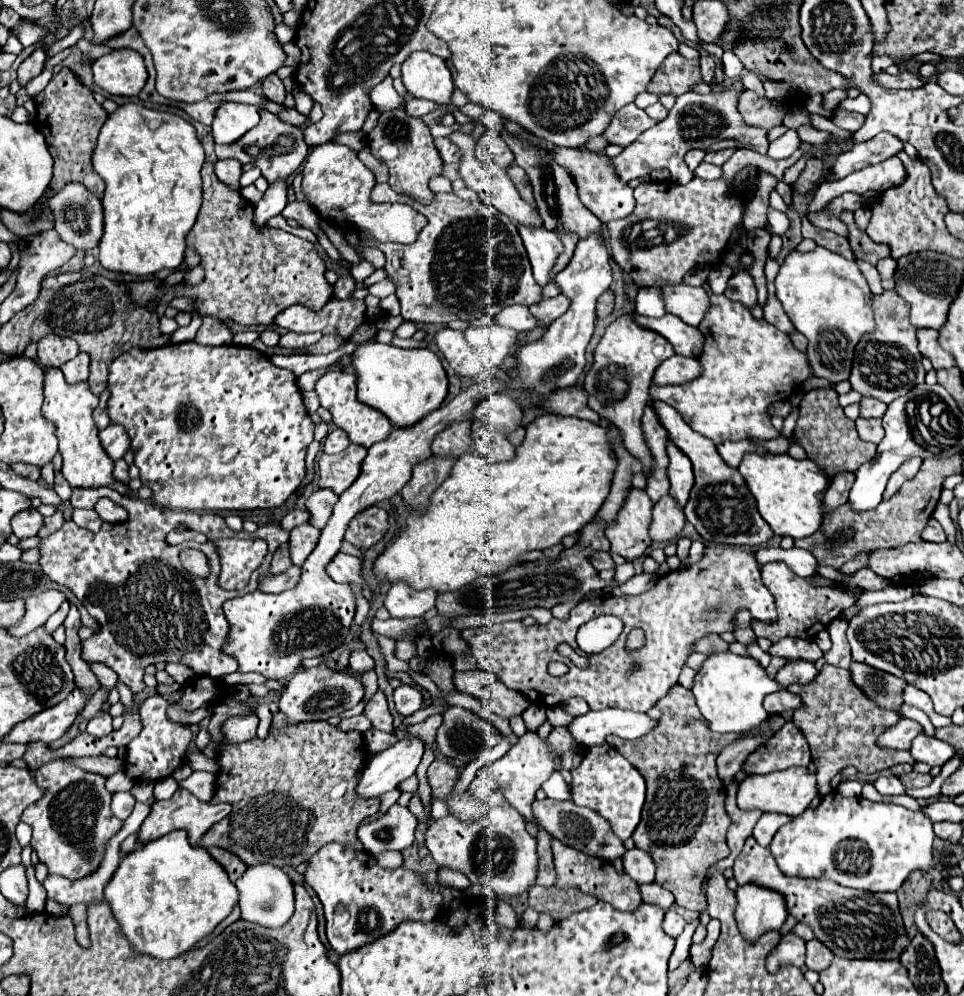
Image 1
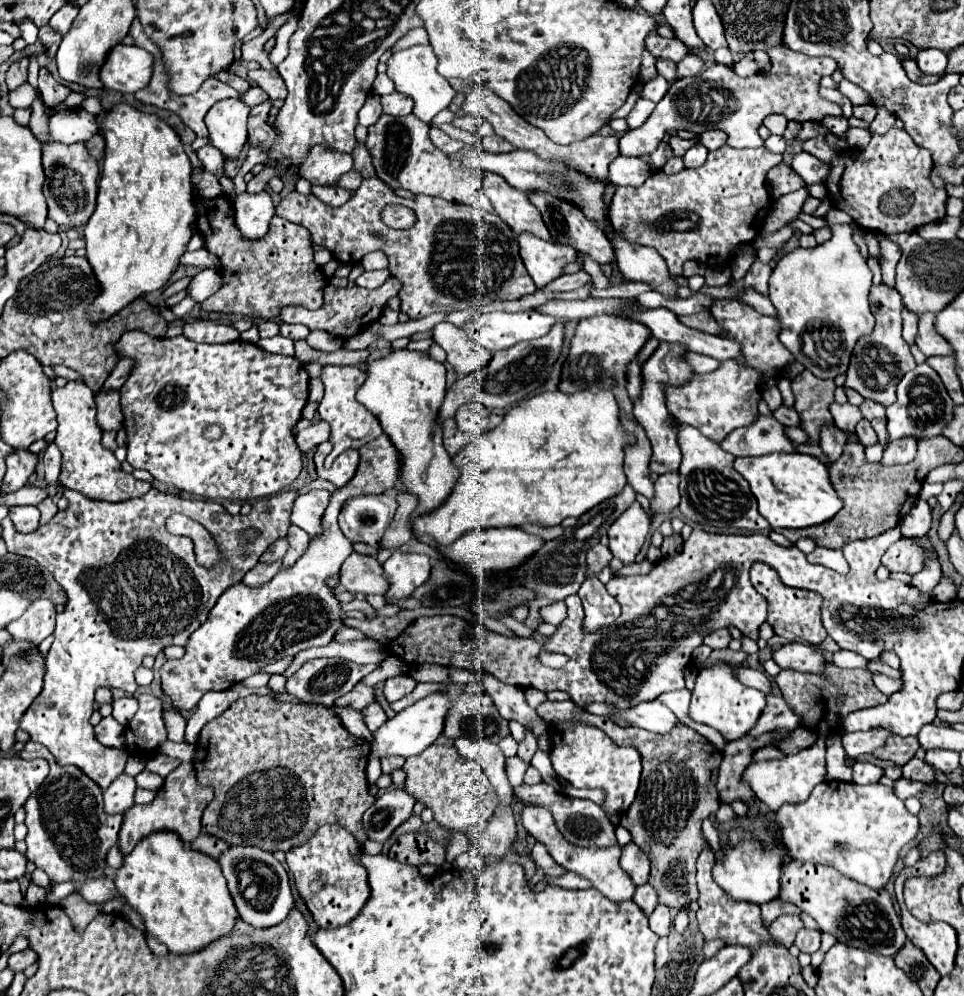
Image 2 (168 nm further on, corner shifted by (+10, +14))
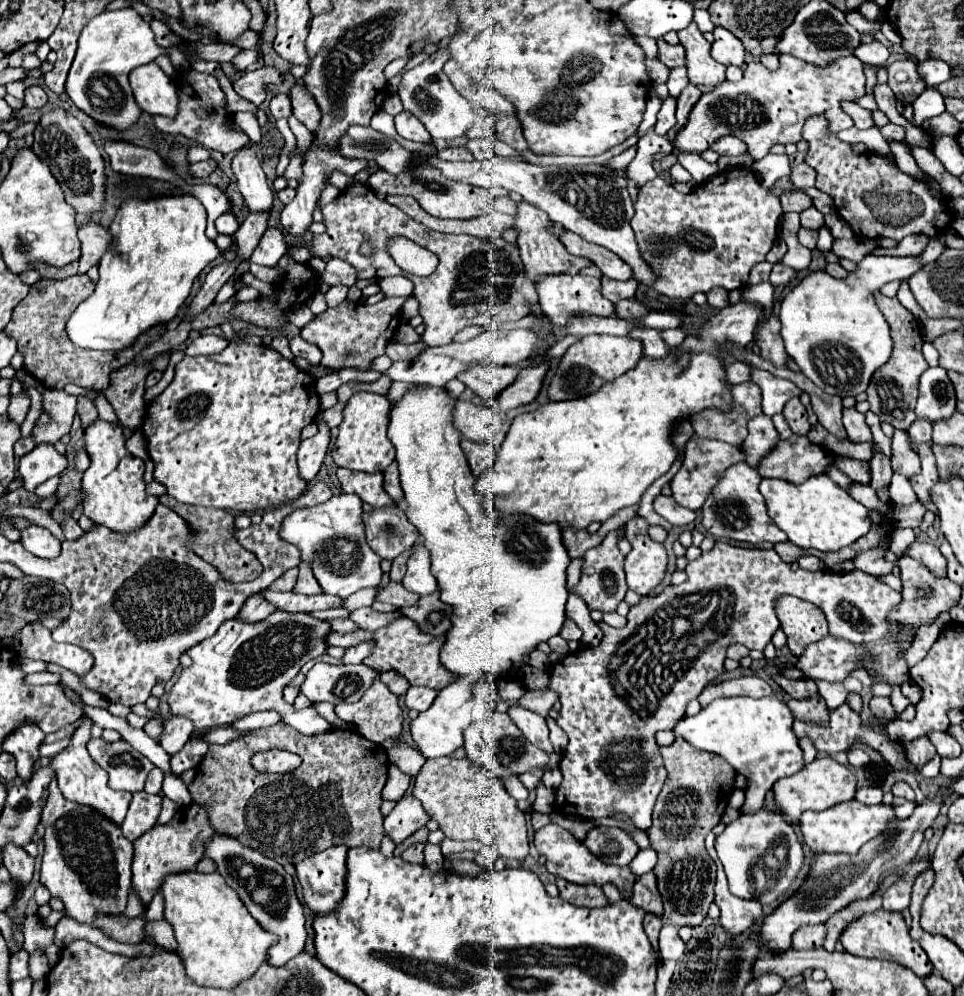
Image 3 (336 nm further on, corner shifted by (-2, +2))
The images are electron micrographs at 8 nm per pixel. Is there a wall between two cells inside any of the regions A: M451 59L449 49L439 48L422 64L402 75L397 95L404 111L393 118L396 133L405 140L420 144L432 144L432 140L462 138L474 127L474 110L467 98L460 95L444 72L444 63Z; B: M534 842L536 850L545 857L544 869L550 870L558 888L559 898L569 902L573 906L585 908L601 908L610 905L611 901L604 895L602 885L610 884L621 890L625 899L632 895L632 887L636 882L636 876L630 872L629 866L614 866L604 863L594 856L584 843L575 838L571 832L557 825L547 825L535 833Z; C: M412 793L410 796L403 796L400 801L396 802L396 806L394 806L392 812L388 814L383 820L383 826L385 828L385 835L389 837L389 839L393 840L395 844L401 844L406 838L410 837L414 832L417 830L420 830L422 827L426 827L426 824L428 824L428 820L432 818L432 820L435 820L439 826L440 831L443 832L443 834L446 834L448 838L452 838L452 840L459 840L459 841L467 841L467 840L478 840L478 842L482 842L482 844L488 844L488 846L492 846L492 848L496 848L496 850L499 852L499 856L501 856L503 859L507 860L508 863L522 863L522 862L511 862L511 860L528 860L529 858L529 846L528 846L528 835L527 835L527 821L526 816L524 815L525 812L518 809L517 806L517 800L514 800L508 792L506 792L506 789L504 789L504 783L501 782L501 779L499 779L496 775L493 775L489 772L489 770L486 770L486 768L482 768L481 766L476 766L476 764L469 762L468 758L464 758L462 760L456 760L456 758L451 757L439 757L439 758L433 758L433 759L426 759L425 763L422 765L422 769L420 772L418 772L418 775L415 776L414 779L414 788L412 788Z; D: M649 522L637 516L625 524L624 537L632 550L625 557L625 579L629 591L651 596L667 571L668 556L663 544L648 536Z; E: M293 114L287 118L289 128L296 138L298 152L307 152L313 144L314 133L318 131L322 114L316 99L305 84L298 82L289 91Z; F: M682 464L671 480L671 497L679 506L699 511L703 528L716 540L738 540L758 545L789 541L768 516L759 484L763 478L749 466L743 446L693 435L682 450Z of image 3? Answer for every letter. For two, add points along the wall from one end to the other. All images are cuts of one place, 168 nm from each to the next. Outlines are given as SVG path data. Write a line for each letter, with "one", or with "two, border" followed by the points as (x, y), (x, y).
A: two, border (404, 111), (411, 113), (424, 126), (432, 139)
B: two, border (553, 878), (557, 876), (572, 883), (596, 884), (601, 887)
C: two, border (413, 794), (422, 806), (430, 818)
D: one
E: two, border (292, 115), (303, 124), (313, 133)
F: two, border (744, 461), (730, 465), (723, 472), (712, 487), (712, 491), (704, 499), (699, 510)

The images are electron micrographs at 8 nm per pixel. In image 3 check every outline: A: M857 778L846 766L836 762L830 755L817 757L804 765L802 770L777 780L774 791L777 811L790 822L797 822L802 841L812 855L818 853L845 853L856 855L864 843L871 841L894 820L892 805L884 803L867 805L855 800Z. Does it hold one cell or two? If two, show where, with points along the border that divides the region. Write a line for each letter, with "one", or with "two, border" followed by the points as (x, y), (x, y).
A: two, border (854, 799), (835, 803), (818, 811), (806, 809), (799, 816), (797, 822)

